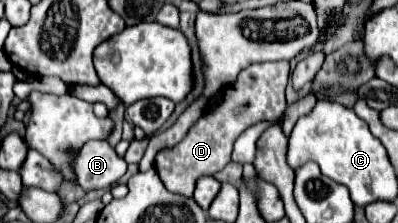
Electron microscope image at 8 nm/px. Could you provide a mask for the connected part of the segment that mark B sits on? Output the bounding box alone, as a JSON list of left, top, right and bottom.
[73,141,127,193]

